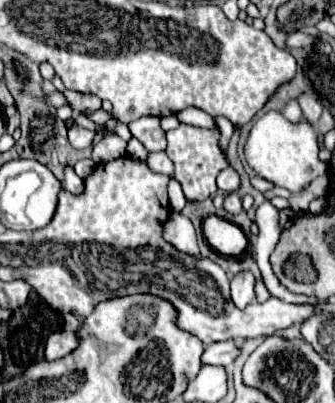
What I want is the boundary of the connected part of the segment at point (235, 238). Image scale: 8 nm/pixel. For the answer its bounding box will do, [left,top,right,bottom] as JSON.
[203,216,249,256]

